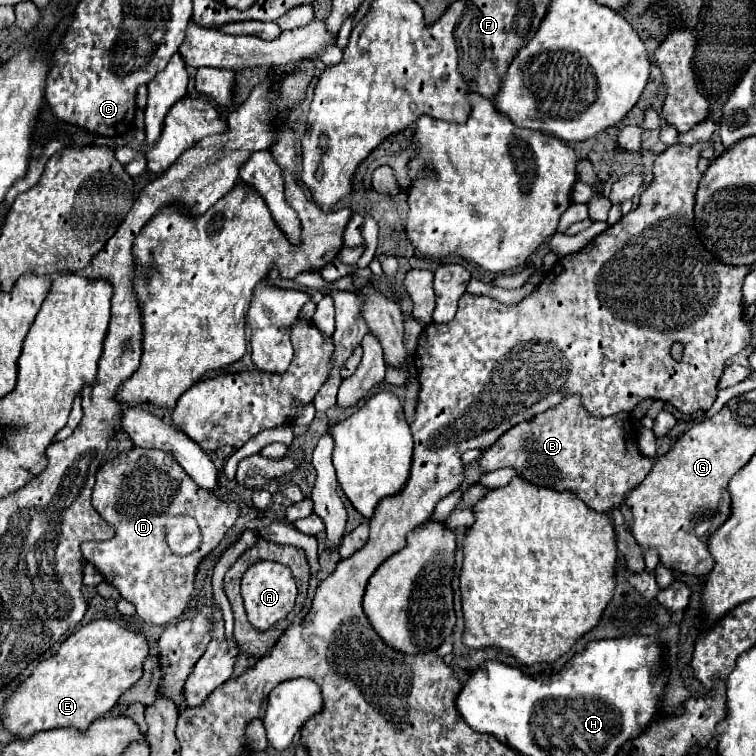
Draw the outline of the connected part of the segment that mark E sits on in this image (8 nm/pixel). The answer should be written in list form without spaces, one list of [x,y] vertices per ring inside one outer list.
[[[96,619],[80,627],[76,633],[72,633],[60,645],[58,653],[42,661],[34,669],[34,673],[16,689],[16,693],[4,705],[2,725],[8,733],[18,735],[20,739],[28,739],[38,731],[48,731],[58,727],[76,727],[84,731],[94,719],[108,713],[116,705],[120,695],[128,691],[142,677],[142,665],[146,657],[148,657],[148,641],[142,633],[136,633],[112,619]]]

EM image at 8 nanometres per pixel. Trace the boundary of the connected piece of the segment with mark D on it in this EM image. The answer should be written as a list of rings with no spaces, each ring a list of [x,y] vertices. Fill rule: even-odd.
[[[138,447],[120,453],[116,459],[98,469],[92,505],[98,515],[116,529],[116,535],[104,543],[82,543],[84,559],[118,589],[122,599],[136,607],[136,615],[142,621],[162,627],[184,613],[194,591],[198,563],[220,543],[240,515],[238,503],[224,501],[214,491],[198,487],[170,453]],[[180,509],[200,521],[198,527],[202,533],[200,547],[182,557],[170,551],[164,535],[166,519]]]

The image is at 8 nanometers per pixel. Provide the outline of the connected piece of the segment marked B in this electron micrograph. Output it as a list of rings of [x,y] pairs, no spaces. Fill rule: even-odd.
[[[574,395],[528,421],[520,421],[488,451],[484,451],[484,471],[504,467],[518,469],[522,479],[528,483],[574,493],[586,503],[586,507],[608,513],[610,509],[620,507],[626,493],[648,475],[652,469],[652,459],[640,455],[638,433],[628,413],[602,419],[592,417],[588,411],[584,411],[580,397]]]

